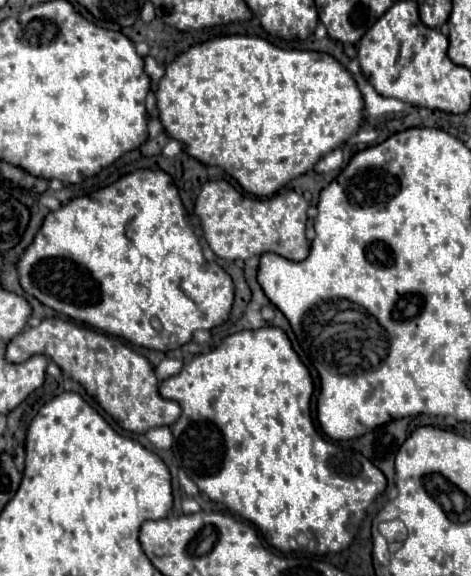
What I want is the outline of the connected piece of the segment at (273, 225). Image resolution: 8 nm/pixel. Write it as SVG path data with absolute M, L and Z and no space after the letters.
M226 180L206 182L196 198L196 214L200 216L204 238L218 258L248 260L266 252L276 252L288 260L304 260L310 252L306 240L308 202L294 190L274 194L270 198L244 196Z

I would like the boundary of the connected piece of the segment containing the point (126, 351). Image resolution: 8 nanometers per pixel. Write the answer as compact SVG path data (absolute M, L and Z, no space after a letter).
M46 318L40 326L26 328L10 340L6 360L18 364L28 360L36 352L44 356L48 354L48 358L54 360L62 368L62 372L80 382L84 390L92 398L96 398L96 402L128 432L144 434L158 426L172 426L180 418L182 410L178 402L164 400L160 396L158 378L148 358L98 330L90 330L62 318Z

